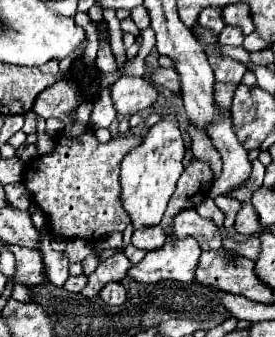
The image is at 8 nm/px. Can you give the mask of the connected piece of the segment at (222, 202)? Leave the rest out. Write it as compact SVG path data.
M222 196L222 198L214 198L214 202L216 202L216 206L218 206L218 208L224 212L224 216L226 216L224 226L230 228L230 226L234 224L236 214L238 214L238 210L242 208L242 204L240 204L238 200L234 200L234 198L226 198L226 196Z

